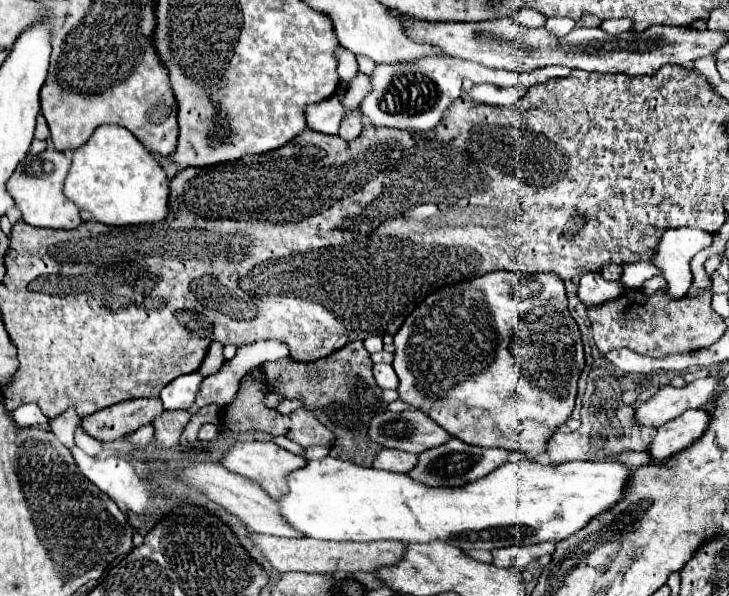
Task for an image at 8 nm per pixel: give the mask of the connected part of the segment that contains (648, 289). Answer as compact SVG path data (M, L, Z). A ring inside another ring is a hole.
M654 275L654 277L646 279L646 281L642 283L642 287L640 287L640 289L642 289L646 295L652 295L652 293L656 293L656 291L664 289L664 287L666 287L664 277L662 277L662 275Z

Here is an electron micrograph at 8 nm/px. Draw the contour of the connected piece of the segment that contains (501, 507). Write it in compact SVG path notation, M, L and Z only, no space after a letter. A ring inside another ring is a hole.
M328 455L288 473L288 493L274 501L290 527L312 539L396 539L406 543L442 539L462 551L492 551L494 547L564 541L624 499L632 471L618 461L570 461L562 465L508 461L486 479L462 489L444 489L420 485L406 473L360 467Z

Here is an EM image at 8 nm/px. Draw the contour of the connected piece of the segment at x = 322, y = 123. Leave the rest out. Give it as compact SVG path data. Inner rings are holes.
M336 97L324 99L320 103L314 103L306 109L306 123L310 129L326 135L338 135L340 123L346 117L346 113L352 113L354 109L348 109L336 101Z

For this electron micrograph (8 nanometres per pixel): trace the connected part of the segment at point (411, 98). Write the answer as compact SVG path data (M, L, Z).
M424 57L414 63L398 63L398 65L378 65L372 73L372 93L364 97L360 103L362 113L374 123L394 129L406 131L428 131L434 129L440 121L444 111L458 99L462 79L470 77L474 83L492 83L498 87L531 87L544 83L548 79L567 77L571 69L564 66L548 66L530 72L514 73L504 69L488 69L478 63L470 63L464 59L452 57Z

